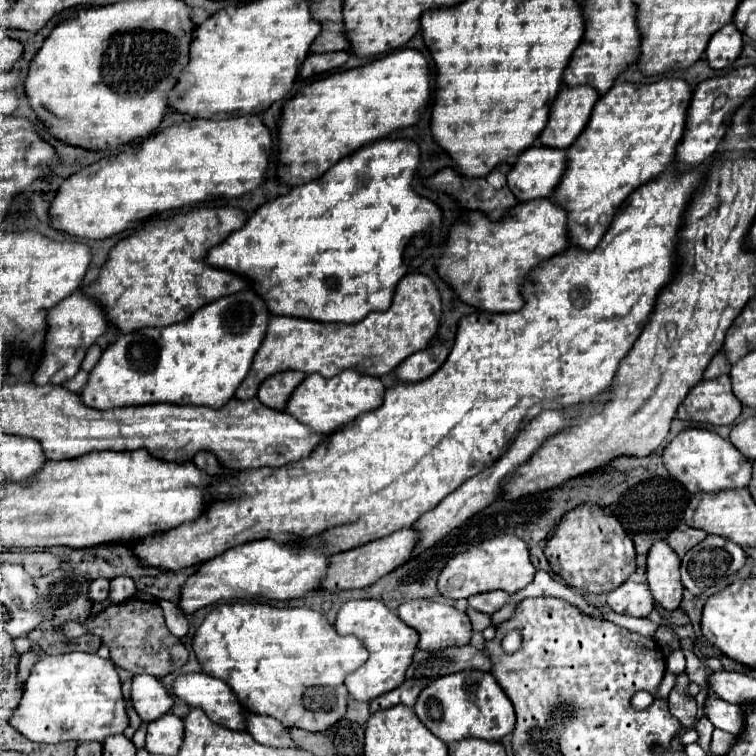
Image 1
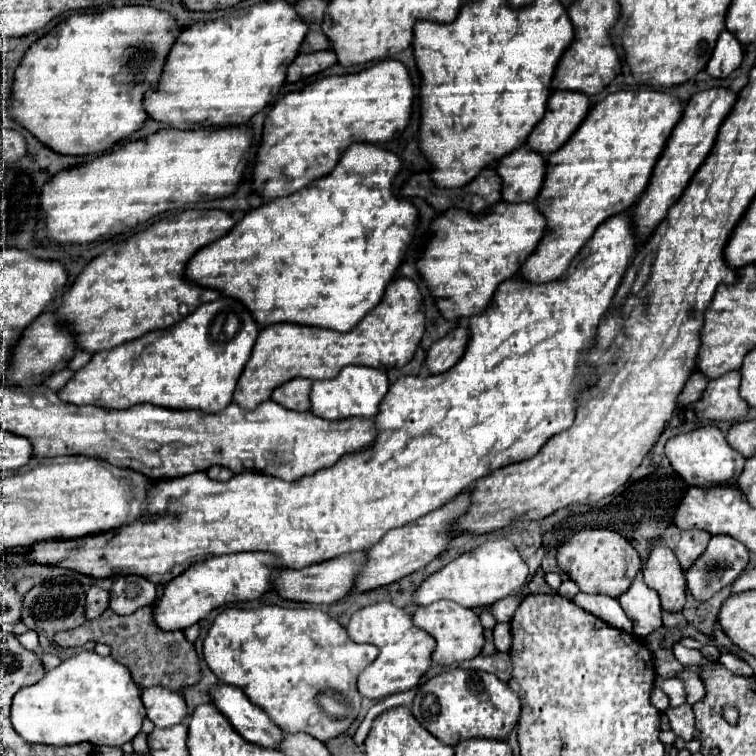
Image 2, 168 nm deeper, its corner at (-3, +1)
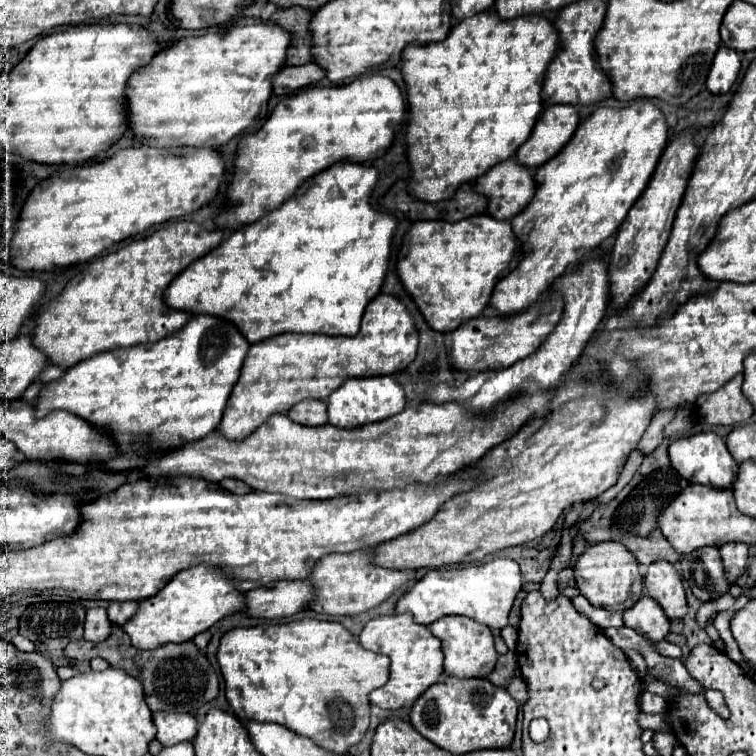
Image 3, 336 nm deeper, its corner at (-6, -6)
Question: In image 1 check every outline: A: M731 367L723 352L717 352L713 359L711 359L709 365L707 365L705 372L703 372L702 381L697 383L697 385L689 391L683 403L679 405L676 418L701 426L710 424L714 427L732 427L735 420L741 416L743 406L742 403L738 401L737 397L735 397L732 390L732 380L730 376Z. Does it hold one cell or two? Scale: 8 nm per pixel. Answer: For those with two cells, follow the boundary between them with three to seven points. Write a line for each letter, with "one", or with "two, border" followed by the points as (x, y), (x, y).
A: two, border (729, 374), (723, 373), (716, 377), (702, 380)

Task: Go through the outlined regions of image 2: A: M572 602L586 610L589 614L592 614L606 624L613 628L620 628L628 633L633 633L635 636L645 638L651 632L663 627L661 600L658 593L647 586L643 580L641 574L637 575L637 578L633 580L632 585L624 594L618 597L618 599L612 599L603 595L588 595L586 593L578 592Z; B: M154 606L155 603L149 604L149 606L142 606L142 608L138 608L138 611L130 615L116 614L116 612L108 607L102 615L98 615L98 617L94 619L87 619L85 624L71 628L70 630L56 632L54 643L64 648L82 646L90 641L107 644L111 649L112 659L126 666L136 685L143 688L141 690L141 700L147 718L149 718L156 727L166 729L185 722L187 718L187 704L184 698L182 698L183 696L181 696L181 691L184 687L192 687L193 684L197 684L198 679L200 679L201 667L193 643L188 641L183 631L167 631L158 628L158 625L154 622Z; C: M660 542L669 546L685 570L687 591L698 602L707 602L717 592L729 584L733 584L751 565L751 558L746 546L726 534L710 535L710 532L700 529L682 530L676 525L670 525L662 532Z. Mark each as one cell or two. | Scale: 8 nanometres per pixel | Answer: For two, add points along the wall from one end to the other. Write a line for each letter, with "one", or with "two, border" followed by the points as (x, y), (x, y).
A: two, border (617, 599), (624, 615), (631, 622), (633, 632)
B: two, border (143, 689), (152, 684), (159, 684), (180, 693)
C: two, border (711, 535), (705, 549), (685, 571)

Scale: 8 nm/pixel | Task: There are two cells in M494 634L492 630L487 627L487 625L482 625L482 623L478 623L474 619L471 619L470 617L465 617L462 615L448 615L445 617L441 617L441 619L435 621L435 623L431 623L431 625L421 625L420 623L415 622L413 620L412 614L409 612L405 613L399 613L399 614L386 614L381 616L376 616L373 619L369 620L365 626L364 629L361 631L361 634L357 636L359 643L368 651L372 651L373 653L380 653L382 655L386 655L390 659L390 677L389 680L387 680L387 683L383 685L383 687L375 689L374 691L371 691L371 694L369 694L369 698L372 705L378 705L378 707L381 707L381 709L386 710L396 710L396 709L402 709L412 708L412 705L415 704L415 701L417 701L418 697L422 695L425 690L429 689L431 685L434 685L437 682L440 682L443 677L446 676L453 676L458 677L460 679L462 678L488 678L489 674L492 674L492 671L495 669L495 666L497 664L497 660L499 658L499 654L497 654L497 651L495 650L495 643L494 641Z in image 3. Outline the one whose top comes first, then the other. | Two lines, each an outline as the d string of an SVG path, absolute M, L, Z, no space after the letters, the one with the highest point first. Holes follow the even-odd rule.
M409 612L376 616L365 624L357 638L368 651L386 655L390 659L389 680L369 694L372 705L386 710L410 709L425 690L444 677L441 642L432 635L428 626L415 622Z
M448 615L431 623L428 629L441 642L444 677L488 678L488 675L492 674L500 655L495 650L494 634L487 625L482 625L470 617Z

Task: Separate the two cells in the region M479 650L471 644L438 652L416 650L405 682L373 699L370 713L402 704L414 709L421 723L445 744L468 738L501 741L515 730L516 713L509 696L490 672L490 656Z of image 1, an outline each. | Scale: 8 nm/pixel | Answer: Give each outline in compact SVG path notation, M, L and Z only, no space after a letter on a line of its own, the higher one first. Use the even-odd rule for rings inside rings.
M467 644L464 647L448 648L438 652L416 650L411 666L407 669L406 679L399 687L388 691L384 695L380 695L371 701L370 713L376 713L385 709L389 709L394 705L406 705L408 707L415 706L417 697L421 691L430 683L450 673L455 673L462 670L481 670L490 672L492 669L492 662L490 656L485 655L485 651L479 651L475 646Z
M462 670L438 677L421 691L412 709L430 733L445 744L468 738L501 741L515 730L513 703L491 672Z

